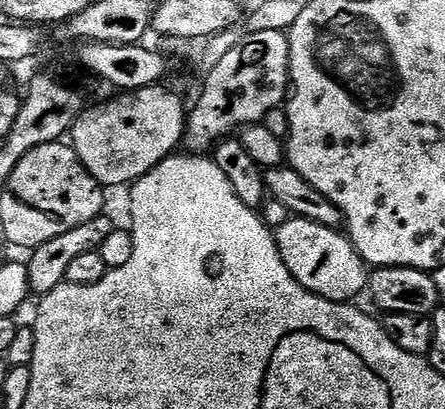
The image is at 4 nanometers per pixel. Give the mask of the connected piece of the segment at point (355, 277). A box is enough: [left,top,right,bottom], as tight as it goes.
[274,216,368,304]

